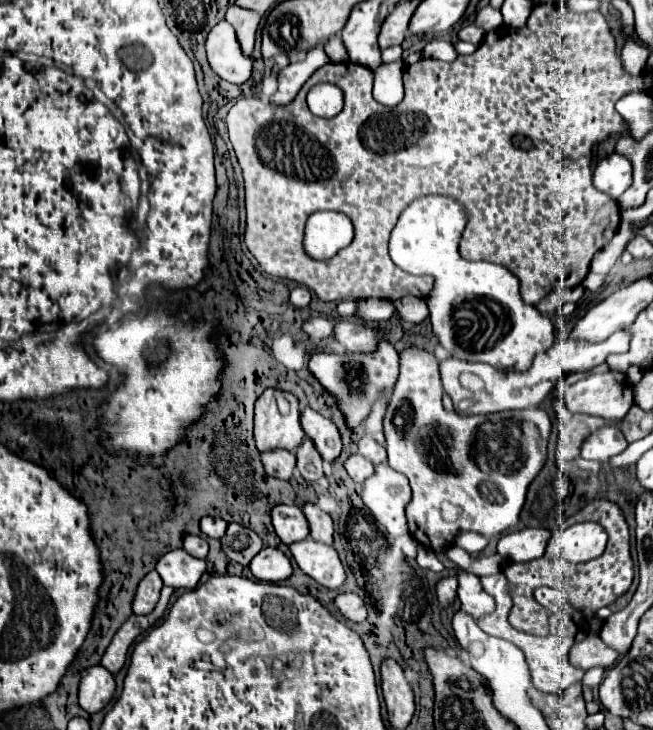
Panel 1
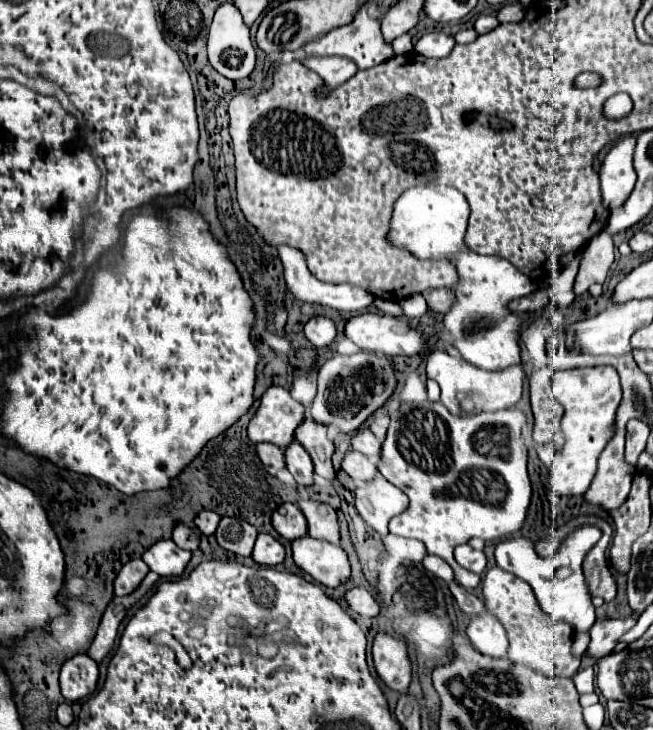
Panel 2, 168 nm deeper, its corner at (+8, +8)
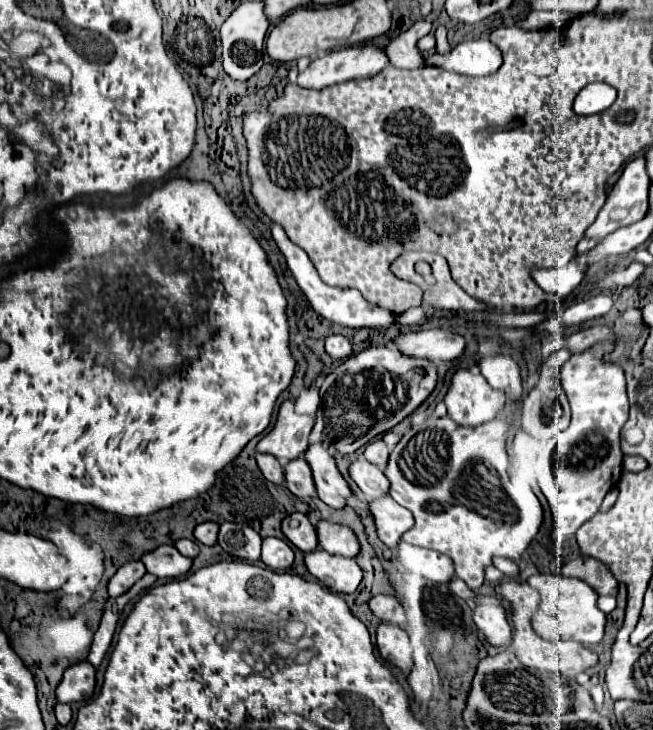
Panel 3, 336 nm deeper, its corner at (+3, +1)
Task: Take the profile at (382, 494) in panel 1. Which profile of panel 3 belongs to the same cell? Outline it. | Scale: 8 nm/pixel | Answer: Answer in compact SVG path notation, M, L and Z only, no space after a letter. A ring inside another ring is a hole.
M390 495L382 499L374 499L370 503L370 513L374 515L378 537L396 551L400 537L414 527L414 517L408 509L398 505Z

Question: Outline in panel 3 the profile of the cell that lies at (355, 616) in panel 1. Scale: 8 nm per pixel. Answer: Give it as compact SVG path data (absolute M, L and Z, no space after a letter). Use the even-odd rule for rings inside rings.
M376 595L376 597L372 597L370 609L380 621L386 621L386 623L392 623L392 625L400 625L400 627L406 625L404 607L398 601L398 597L394 597L394 595Z

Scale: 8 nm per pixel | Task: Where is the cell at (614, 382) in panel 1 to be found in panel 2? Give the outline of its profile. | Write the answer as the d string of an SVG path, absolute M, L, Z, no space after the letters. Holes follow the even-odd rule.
M595 366L595 368L575 368L575 370L557 370L553 374L553 394L565 408L563 416L563 434L565 444L557 452L555 466L549 468L549 486L553 494L585 494L589 488L589 480L575 482L575 472L589 474L589 470L595 470L597 458L601 450L607 446L607 442L615 434L615 414L621 402L621 384L619 374L613 366Z

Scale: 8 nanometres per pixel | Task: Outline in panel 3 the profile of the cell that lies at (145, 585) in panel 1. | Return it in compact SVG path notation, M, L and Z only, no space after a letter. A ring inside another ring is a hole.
M128 561L128 563L124 563L114 573L114 577L110 579L110 583L108 583L108 595L110 597L124 595L144 573L146 573L146 569L144 569L144 565L140 561Z

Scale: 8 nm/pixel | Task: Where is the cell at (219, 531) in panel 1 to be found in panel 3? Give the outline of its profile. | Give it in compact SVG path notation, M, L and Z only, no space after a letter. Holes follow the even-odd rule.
M202 523L194 529L194 539L204 543L204 545L214 545L218 535L218 525L216 523Z

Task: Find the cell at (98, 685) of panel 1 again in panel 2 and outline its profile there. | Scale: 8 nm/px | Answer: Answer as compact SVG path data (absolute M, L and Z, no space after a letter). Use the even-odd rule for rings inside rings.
M87 654L69 658L61 668L61 694L65 700L75 702L95 692L99 680L99 666Z

